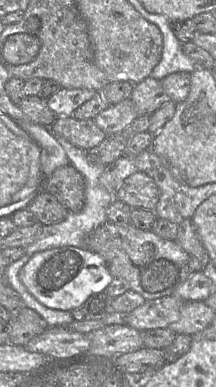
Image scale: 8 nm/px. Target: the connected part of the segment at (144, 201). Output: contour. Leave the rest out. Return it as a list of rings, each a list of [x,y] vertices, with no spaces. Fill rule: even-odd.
[[[141,171],[127,177],[115,192],[115,199],[132,208],[154,210],[159,198],[160,191],[155,181]]]

